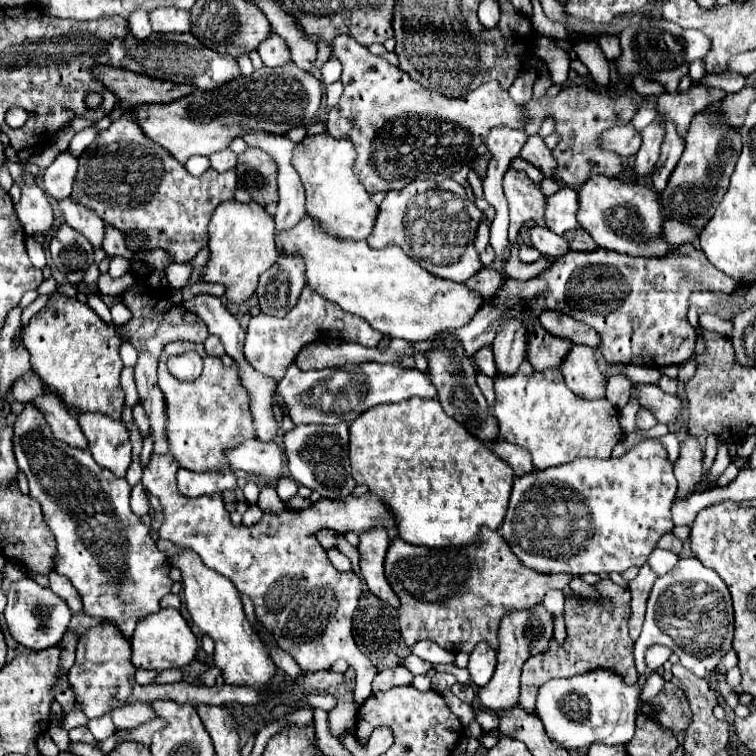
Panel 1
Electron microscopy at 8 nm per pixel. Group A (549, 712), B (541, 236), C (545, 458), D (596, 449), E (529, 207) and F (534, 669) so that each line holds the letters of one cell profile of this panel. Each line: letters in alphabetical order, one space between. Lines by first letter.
A
B
C D
E
F

